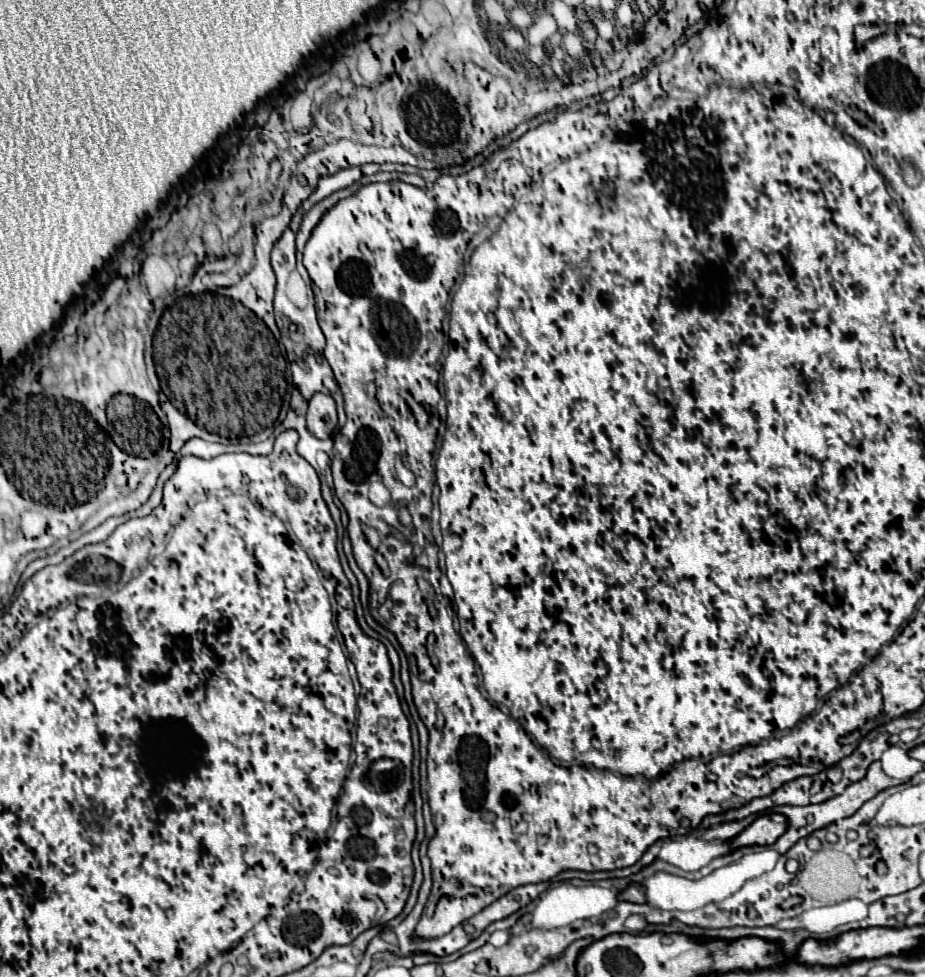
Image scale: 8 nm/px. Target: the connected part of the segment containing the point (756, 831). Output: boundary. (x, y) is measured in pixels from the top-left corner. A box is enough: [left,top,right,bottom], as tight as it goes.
[730,813,788,849]

